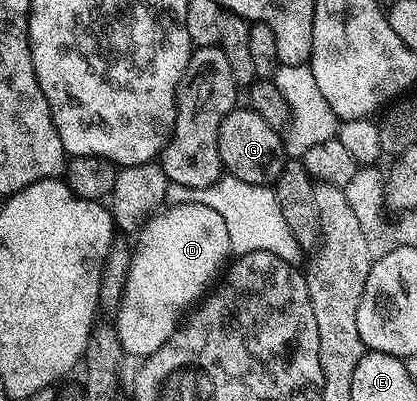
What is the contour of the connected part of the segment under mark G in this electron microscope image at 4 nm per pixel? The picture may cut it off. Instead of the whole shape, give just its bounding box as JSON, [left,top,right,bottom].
[219,105,287,186]

